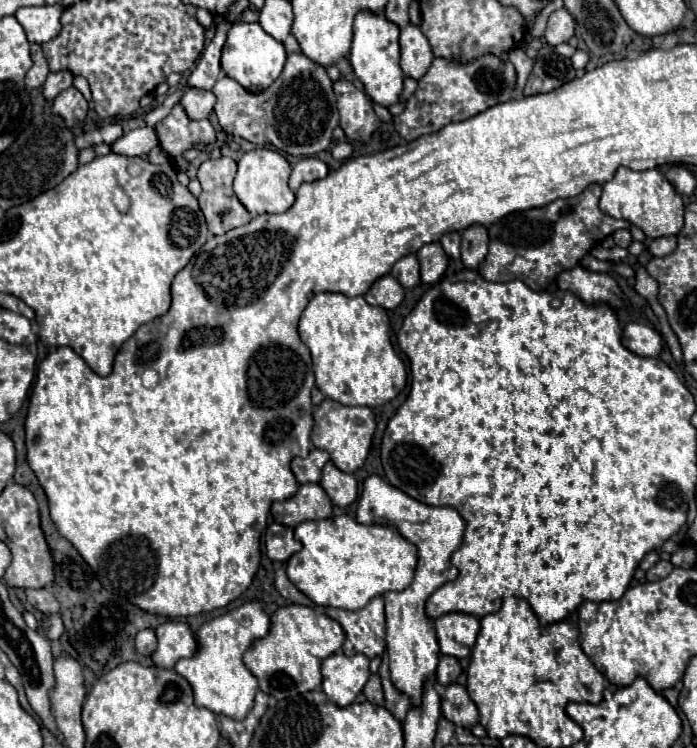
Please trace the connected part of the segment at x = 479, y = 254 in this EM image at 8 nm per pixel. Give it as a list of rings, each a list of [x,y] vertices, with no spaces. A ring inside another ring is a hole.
[[[471,226],[461,232],[461,260],[465,268],[477,270],[479,264],[487,256],[487,244],[489,244],[489,234],[485,226]]]

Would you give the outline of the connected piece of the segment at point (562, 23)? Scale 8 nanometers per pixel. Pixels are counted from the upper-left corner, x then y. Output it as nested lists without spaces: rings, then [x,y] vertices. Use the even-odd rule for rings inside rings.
[[[565,8],[555,10],[549,16],[547,30],[545,30],[545,40],[551,46],[557,46],[561,42],[567,42],[573,34],[575,34],[575,20],[573,20],[573,16]]]

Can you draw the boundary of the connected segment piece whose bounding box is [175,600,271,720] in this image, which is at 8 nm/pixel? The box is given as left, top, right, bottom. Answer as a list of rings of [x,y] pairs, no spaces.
[[[259,600],[247,602],[223,616],[213,618],[203,624],[197,632],[197,652],[191,658],[181,658],[175,664],[175,672],[179,672],[193,688],[195,704],[209,708],[215,714],[225,714],[235,720],[241,720],[251,710],[257,680],[243,664],[243,652],[251,646],[253,640],[263,638],[269,632],[271,620]]]

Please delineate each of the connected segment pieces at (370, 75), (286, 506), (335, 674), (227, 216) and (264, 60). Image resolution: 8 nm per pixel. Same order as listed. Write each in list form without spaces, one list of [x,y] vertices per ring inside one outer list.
[[[359,12],[353,26],[353,44],[349,62],[355,76],[361,80],[365,94],[381,106],[391,106],[399,100],[403,92],[403,70],[399,66],[399,28],[391,24],[385,16],[375,16],[371,12]]]
[[[301,484],[293,498],[275,502],[271,514],[277,524],[295,528],[307,520],[329,518],[333,514],[333,504],[319,484]]]
[[[335,652],[321,664],[323,692],[339,708],[349,706],[369,680],[369,660],[363,654],[345,656]]]
[[[221,156],[217,160],[209,158],[205,160],[201,166],[199,166],[199,172],[197,172],[197,178],[201,182],[201,196],[199,196],[199,206],[201,206],[201,212],[205,214],[205,220],[207,220],[207,226],[209,226],[209,232],[213,234],[225,234],[237,226],[243,226],[251,220],[251,214],[245,210],[245,206],[237,200],[235,192],[233,192],[233,178],[235,178],[235,172],[237,172],[237,164],[233,158],[229,156]]]
[[[233,22],[233,28],[229,30],[227,42],[223,46],[223,56],[221,56],[221,70],[237,80],[247,92],[261,92],[269,88],[281,74],[285,66],[285,48],[281,42],[277,42],[273,36],[269,36],[257,22],[247,24],[247,22]]]

